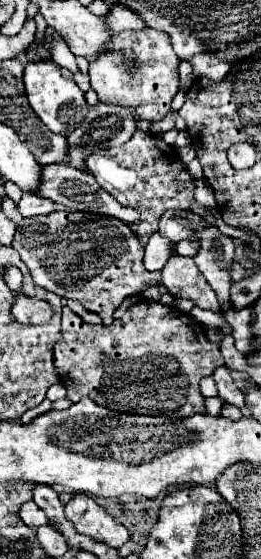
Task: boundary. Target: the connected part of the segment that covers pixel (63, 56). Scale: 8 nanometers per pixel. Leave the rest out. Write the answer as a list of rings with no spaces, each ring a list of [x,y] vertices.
[[[47,26],[46,33],[50,34],[51,36],[50,53],[51,53],[53,60],[57,64],[59,64],[61,67],[65,67],[72,73],[79,72],[75,57],[71,53],[71,51],[68,49],[66,42],[59,41],[63,39],[58,33],[50,33],[50,32],[56,32],[56,31],[50,26]]]

